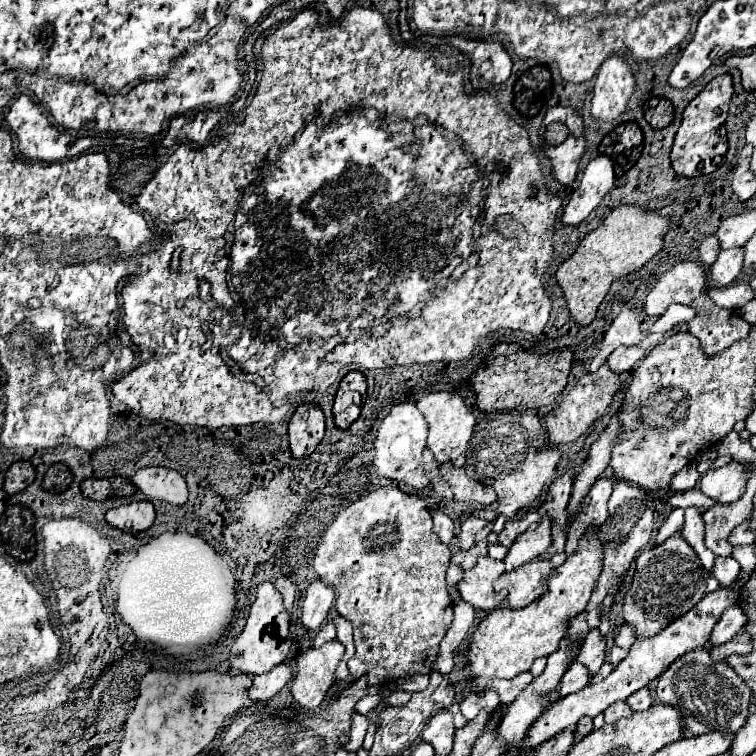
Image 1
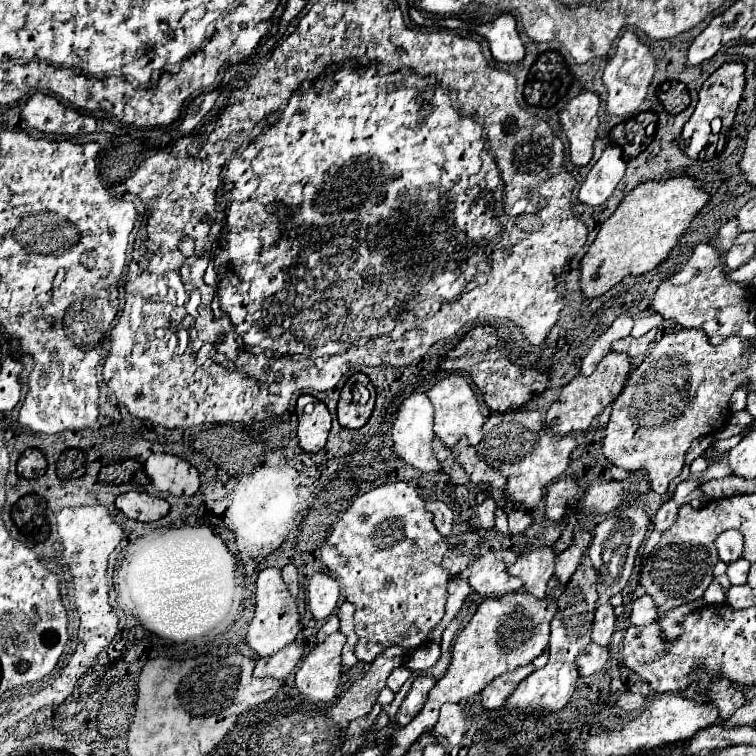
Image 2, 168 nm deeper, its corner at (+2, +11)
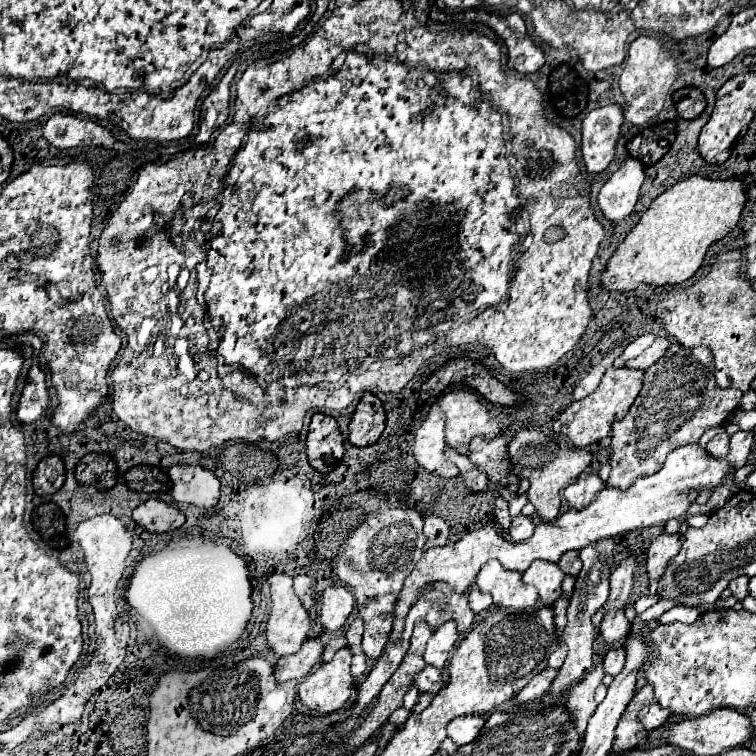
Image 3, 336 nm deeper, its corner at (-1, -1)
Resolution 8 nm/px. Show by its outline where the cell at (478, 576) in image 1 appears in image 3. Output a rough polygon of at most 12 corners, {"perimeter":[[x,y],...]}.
{"perimeter":[[497,560],[475,584],[493,604],[521,612],[537,604],[537,590]]}

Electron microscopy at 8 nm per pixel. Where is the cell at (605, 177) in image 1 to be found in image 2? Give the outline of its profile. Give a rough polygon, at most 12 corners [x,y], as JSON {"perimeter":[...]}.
{"perimeter":[[608,146],[580,188],[580,202],[604,204],[624,178],[622,148]]}

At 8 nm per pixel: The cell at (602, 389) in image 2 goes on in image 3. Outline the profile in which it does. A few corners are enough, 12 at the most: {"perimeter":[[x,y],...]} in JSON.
{"perimeter":[[609,368],[595,392],[553,424],[575,446],[609,436],[641,390],[643,372]]}

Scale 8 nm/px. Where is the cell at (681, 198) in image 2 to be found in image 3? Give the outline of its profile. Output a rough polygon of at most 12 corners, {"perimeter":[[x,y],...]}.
{"perimeter":[[689,176],[651,202],[607,292],[691,278],[737,224],[739,180]]}

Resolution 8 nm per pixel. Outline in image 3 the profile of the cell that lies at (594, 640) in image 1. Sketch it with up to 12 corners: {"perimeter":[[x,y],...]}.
{"perimeter":[[623,610],[609,612],[599,634],[609,646],[629,632]]}

